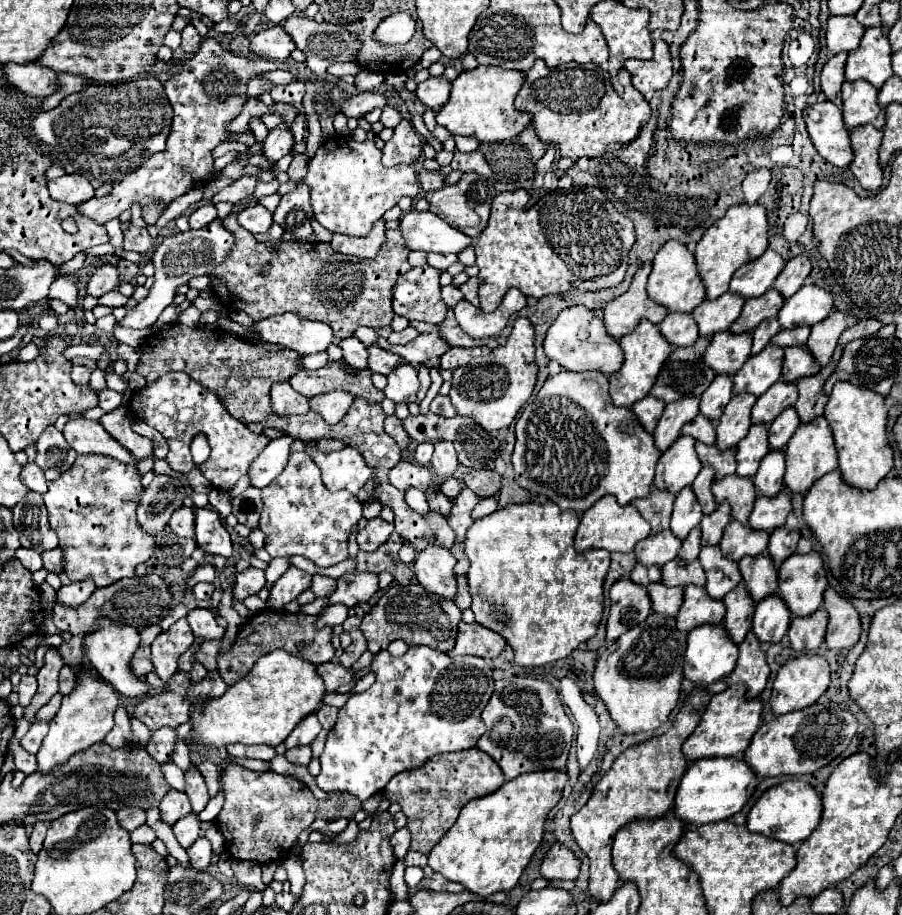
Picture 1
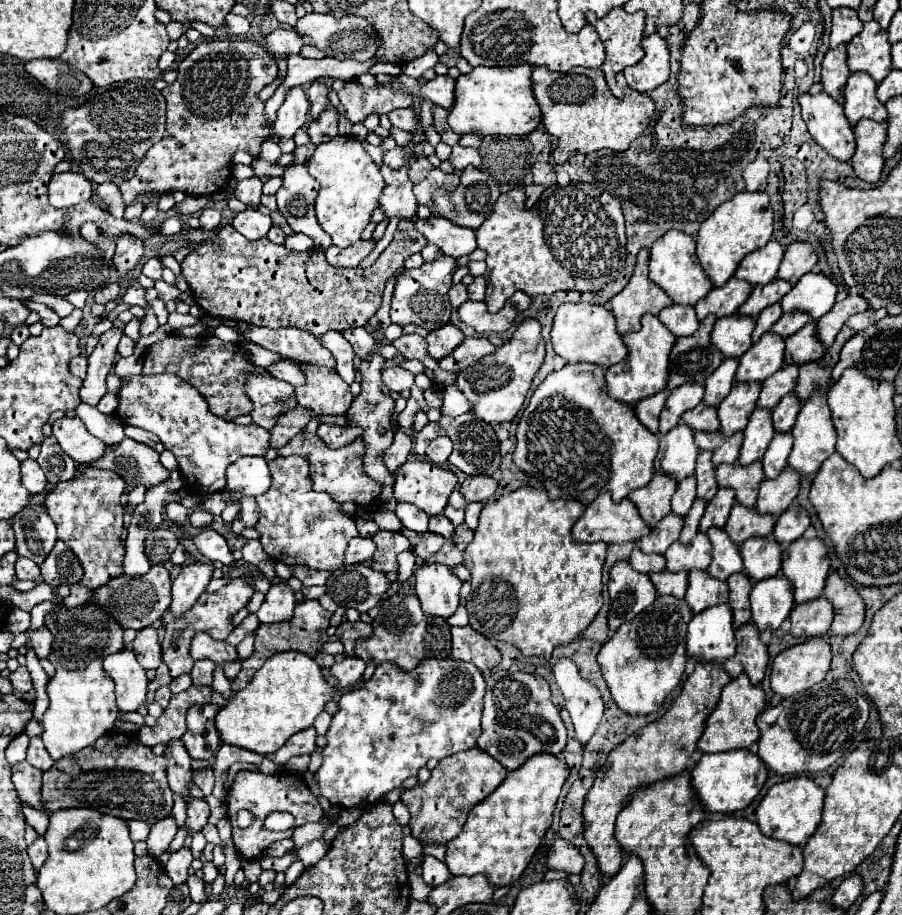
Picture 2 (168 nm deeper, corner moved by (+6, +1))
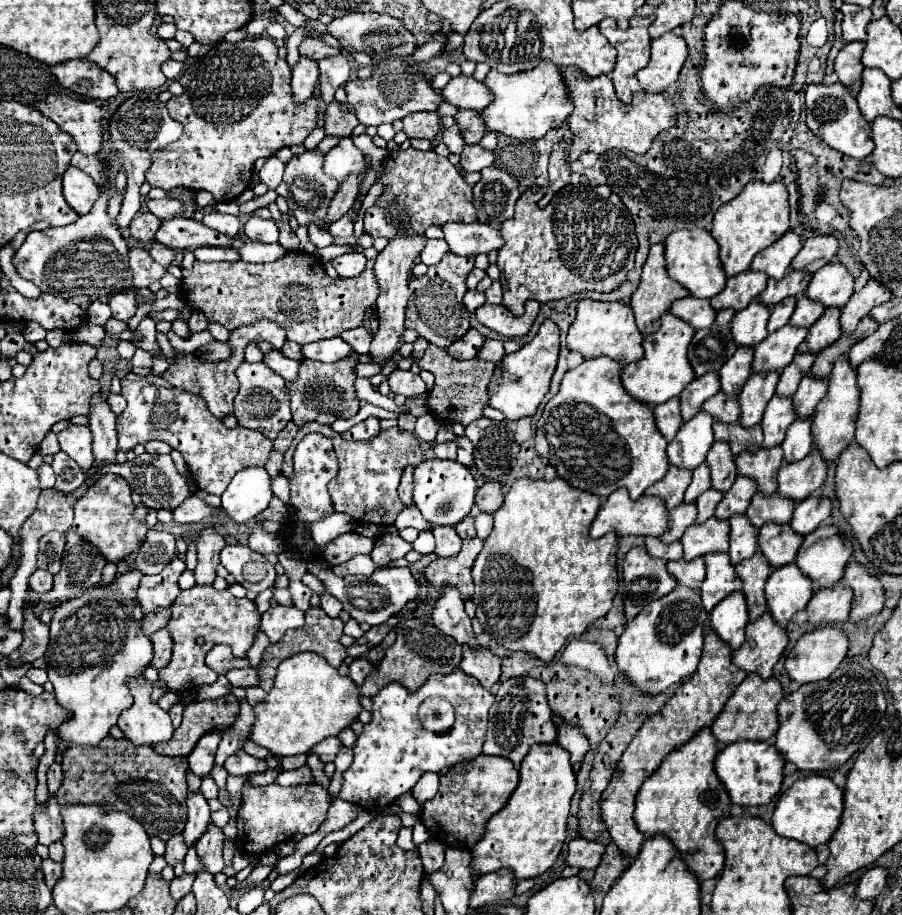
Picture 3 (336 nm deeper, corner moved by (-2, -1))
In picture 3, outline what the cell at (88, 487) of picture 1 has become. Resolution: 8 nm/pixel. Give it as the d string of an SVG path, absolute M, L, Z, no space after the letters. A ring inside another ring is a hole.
M103 475L89 491L75 501L73 531L103 551L107 561L119 561L139 549L139 539L147 533L147 523L133 517L135 505L131 501L129 483L117 475Z

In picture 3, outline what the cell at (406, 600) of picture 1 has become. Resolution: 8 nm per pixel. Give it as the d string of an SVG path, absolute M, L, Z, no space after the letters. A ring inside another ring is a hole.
M413 617L413 619L401 621L395 629L397 629L397 641L393 643L393 647L389 647L381 663L377 663L377 669L373 671L373 675L369 675L369 679L365 679L365 683L361 685L363 697L375 697L379 689L383 689L389 683L401 683L411 693L415 693L427 681L429 675L433 673L447 675L459 667L461 645L453 643L449 635L441 635L441 631L437 631L431 623Z

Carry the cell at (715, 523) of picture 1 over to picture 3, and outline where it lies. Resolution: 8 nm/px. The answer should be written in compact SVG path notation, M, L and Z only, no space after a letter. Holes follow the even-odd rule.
M737 475L733 487L725 493L725 497L721 499L721 503L717 505L715 517L729 519L735 513L745 513L747 507L749 507L749 503L751 503L751 497L755 493L757 493L757 483L753 479L749 479L749 477Z

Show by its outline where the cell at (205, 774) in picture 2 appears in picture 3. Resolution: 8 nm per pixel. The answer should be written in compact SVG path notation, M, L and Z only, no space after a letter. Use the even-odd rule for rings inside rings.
M207 775L207 777L203 779L203 783L201 783L201 793L203 793L203 797L205 797L205 799L215 799L215 797L217 797L217 791L219 791L217 783L213 781L211 775Z

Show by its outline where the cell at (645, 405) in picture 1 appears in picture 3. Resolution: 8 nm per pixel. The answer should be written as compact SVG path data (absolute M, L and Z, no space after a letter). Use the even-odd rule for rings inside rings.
M673 397L661 405L655 405L653 413L655 413L655 421L657 421L659 431L663 433L663 437L667 441L671 441L683 423L681 421L681 409L679 409L679 397Z

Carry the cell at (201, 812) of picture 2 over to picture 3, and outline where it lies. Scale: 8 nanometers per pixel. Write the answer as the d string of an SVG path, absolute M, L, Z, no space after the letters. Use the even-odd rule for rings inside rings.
M213 823L207 827L205 835L201 835L201 839L195 843L195 851L199 855L199 861L203 865L205 871L209 871L211 875L217 875L223 871L223 831L219 827L215 827Z

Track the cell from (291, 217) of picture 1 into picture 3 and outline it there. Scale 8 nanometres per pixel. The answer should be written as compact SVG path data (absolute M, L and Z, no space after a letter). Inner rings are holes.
M317 151L293 155L291 161L285 165L283 181L275 189L277 195L283 195L289 201L289 207L299 223L309 223L309 221L317 223L317 219L321 219L321 215L325 215L325 209L329 207L329 199L333 197L333 191L337 187L337 181L333 177L325 175L323 161L325 161L325 153L317 153Z

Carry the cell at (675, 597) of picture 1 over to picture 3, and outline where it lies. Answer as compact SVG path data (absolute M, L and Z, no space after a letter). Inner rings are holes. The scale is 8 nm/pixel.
M679 559L679 561L669 561L667 569L671 575L677 577L679 585L687 585L687 587L701 587L703 579L705 579L705 561L701 559Z

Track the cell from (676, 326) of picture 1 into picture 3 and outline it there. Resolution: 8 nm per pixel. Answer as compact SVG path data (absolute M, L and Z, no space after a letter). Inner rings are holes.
M693 295L673 301L671 311L673 311L673 315L685 319L695 329L709 327L717 315L717 311L709 305L709 299L697 299Z

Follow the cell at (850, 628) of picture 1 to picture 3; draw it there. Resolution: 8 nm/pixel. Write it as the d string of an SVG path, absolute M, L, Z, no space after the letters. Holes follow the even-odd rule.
M855 559L849 561L845 575L841 583L853 587L853 609L851 619L859 621L871 615L877 615L885 605L885 587L877 577L873 577L863 565L859 565Z

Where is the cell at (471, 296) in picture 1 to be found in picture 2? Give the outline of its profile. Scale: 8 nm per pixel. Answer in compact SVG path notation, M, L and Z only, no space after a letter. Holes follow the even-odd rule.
M475 277L475 281L471 285L467 285L467 293L469 293L471 301L483 301L483 297L485 297L485 279Z

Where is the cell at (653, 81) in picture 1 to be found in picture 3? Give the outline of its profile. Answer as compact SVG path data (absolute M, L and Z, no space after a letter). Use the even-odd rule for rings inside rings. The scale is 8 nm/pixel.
M673 31L663 33L651 41L651 59L647 67L637 73L641 87L649 93L665 91L677 81L679 71L687 59L687 43Z

